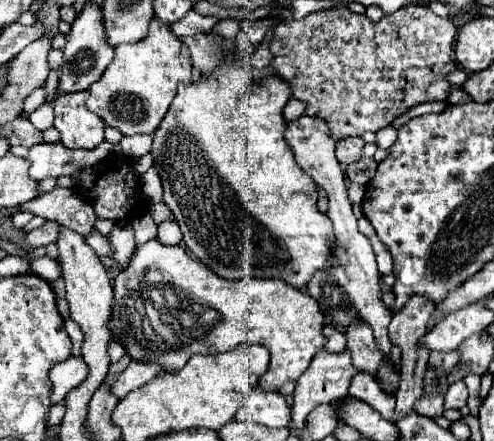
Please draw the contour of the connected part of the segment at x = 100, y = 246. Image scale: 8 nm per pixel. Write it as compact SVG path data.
M93 229L93 231L85 237L85 241L91 245L91 249L93 249L97 255L103 255L103 257L109 257L109 255L111 255L109 241L107 241L97 229Z

